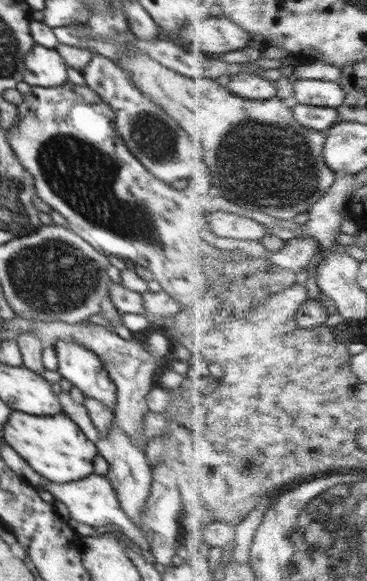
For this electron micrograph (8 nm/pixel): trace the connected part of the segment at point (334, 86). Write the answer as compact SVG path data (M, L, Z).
M296 78L293 80L293 86L295 97L301 105L340 109L347 101L347 89L340 82Z

